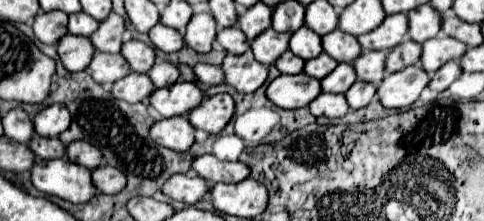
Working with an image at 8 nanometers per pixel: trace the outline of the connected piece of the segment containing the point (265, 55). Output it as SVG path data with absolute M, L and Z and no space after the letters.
M268 28L250 42L250 50L254 52L254 58L258 62L270 66L284 50L288 50L288 40L290 40L288 34L278 34L272 28Z

